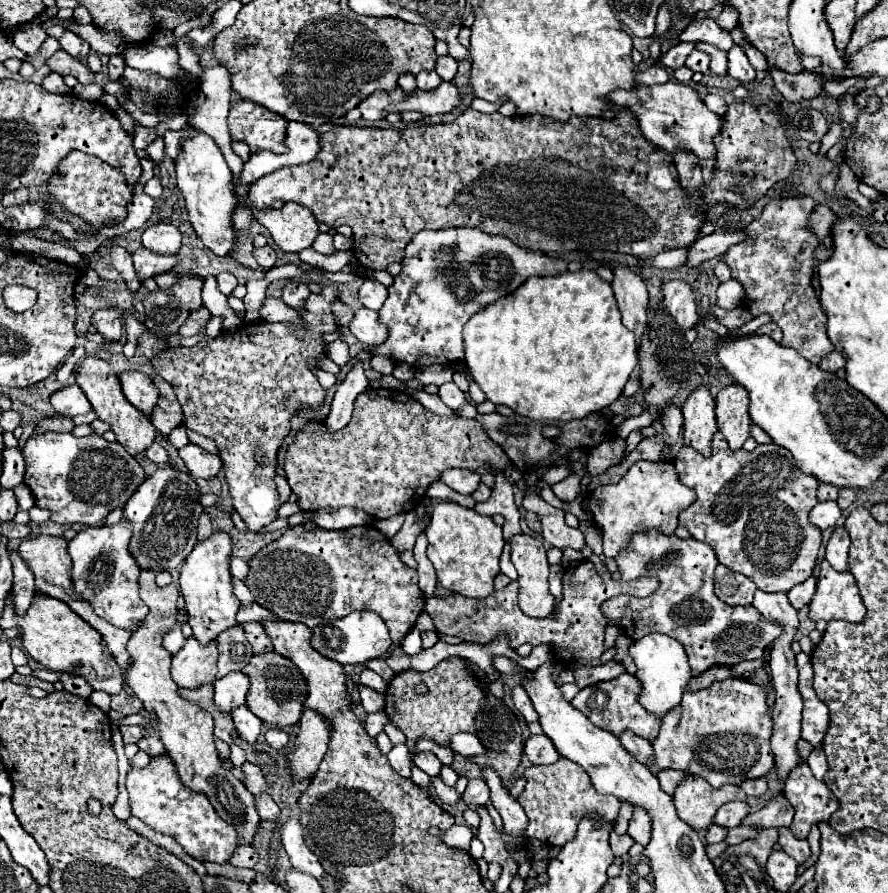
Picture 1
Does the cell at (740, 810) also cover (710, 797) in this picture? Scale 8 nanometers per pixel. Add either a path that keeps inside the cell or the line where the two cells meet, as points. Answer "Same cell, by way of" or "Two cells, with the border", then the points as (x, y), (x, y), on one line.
Two cells, with the border (715, 824), (716, 812), (719, 812), (719, 809), (723, 807), (724, 804), (733, 801), (747, 801)

